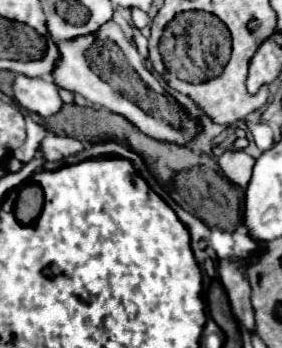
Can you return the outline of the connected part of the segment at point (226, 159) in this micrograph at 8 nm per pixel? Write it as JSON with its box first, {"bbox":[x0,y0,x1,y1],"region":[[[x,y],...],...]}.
{"bbox":[218,149,254,187],"region":[[[232,149],[232,151],[224,151],[218,159],[218,165],[220,169],[224,171],[224,175],[240,185],[240,187],[246,187],[250,183],[250,177],[252,177],[252,167],[254,167],[254,159],[240,151],[240,149]]]}

